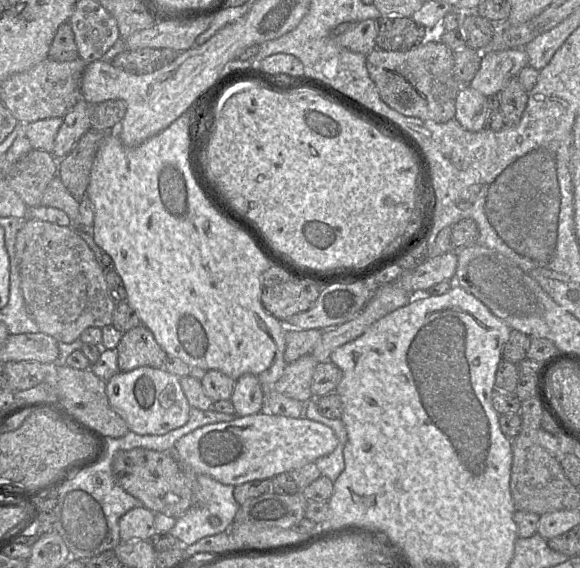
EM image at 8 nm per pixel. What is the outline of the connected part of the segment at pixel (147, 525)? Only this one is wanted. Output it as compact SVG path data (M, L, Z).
M135 507L119 519L121 542L149 540L155 533L154 513L145 507Z

